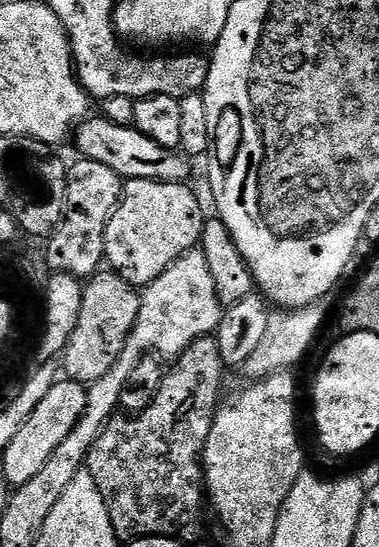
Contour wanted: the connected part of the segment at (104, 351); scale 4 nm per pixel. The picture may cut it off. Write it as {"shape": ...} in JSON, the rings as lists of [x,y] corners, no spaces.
{"shape":[[[111,269],[101,270],[84,283],[82,313],[78,313],[78,325],[70,333],[70,341],[64,346],[63,374],[76,383],[91,385],[102,381],[118,361],[134,325],[138,321],[141,292]]]}

